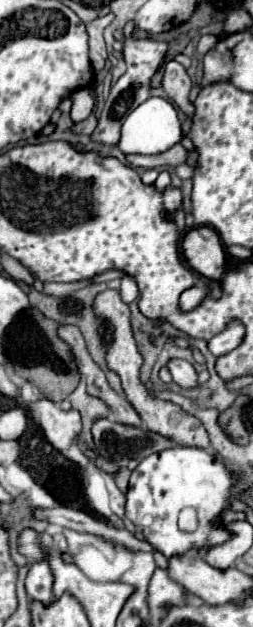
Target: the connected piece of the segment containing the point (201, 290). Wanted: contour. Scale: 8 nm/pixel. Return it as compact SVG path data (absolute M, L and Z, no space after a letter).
M197 285L197 287L191 287L191 289L187 289L183 295L181 295L181 309L183 311L191 311L191 309L195 309L203 299L207 297L207 289L203 287L203 285Z

